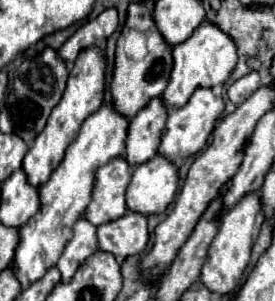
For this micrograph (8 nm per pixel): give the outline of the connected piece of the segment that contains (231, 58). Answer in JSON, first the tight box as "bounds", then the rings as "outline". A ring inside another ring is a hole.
{"bounds":[161,22,237,108],"outline":[[[203,22],[189,40],[177,44],[173,48],[173,70],[165,88],[165,94],[161,94],[161,100],[165,108],[179,108],[185,106],[191,94],[201,86],[201,88],[213,88],[217,84],[223,84],[233,68],[237,64],[237,50],[233,46],[233,40],[223,34],[217,26]]]}

